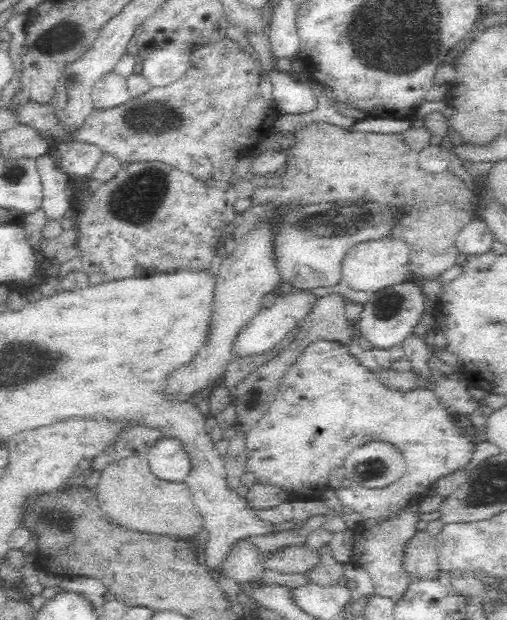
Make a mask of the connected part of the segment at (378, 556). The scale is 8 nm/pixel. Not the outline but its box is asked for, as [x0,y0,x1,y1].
[238,339,475,603]

